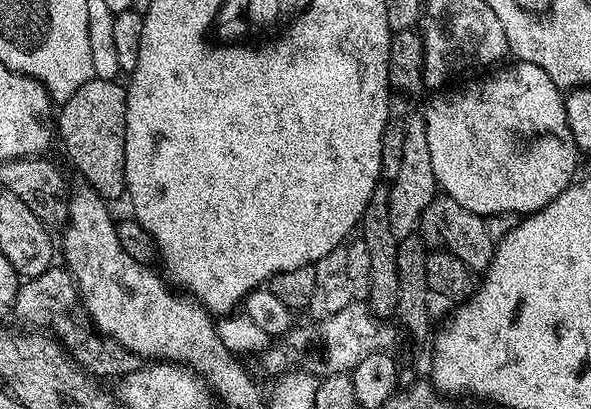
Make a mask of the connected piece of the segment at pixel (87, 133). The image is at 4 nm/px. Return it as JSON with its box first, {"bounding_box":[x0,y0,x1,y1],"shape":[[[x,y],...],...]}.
{"bounding_box":[55,80,127,202],"shape":[[[88,80],[71,98],[67,98],[60,105],[55,116],[55,132],[59,137],[59,144],[65,147],[71,163],[77,167],[88,187],[94,188],[102,200],[114,202],[126,195],[125,191],[125,131],[127,130],[127,98],[125,88],[117,80]]]}

